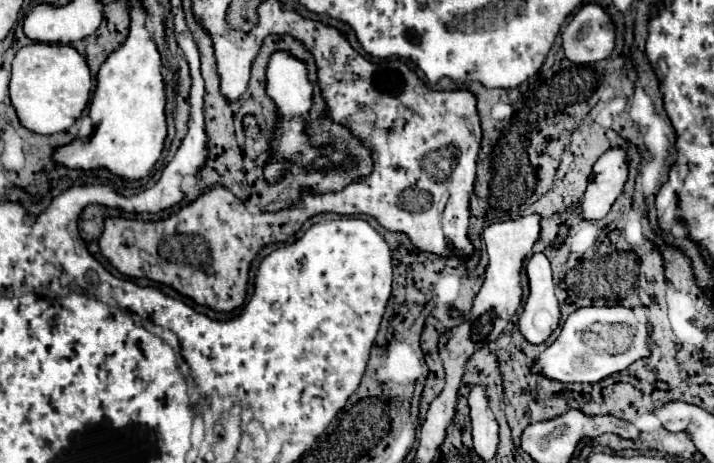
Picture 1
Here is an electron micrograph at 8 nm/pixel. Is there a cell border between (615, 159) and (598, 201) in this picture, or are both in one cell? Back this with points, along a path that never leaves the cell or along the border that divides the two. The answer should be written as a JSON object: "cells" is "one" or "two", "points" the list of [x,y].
{"cells":"one","points":[[611,180]]}

